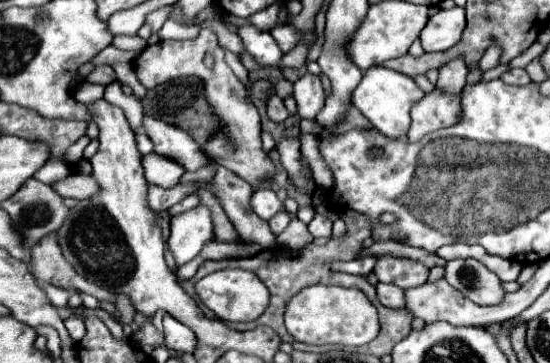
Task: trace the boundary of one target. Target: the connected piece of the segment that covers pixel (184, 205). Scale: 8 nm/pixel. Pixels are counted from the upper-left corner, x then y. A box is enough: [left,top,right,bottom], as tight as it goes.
[169,195,199,217]

